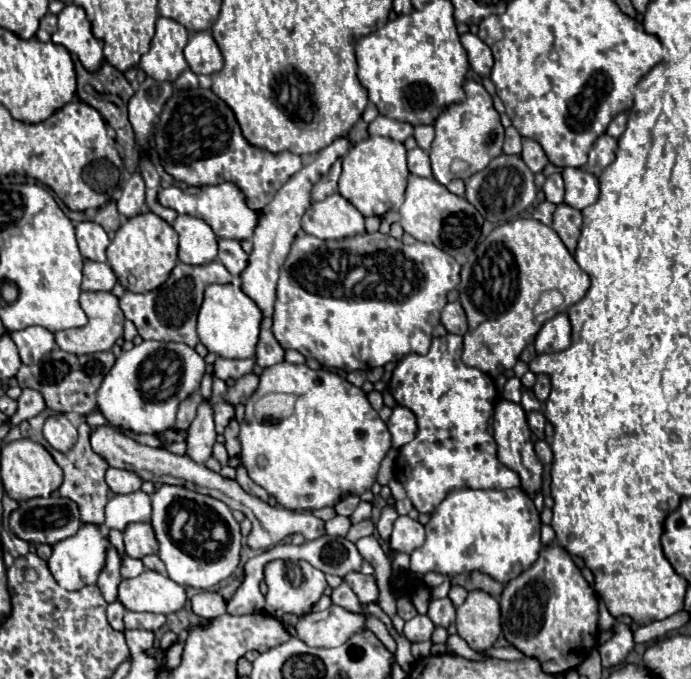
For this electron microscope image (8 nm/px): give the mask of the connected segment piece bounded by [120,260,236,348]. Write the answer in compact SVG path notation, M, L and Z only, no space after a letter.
M214 260L206 266L188 266L188 264L178 262L174 266L174 270L170 272L168 280L160 288L156 288L152 292L144 292L144 294L126 292L120 298L120 308L122 308L124 316L136 324L138 334L144 340L184 342L194 348L198 344L196 316L198 316L198 310L202 304L202 294L208 284L216 284L216 282L218 284L236 282L234 276L230 276L230 272L224 268L222 262Z

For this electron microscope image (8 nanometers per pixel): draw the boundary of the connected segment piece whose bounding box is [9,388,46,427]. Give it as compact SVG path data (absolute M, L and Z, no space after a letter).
M24 388L22 396L18 398L18 412L9 418L9 423L11 427L14 427L22 420L28 420L28 418L40 414L44 408L46 408L46 404L44 404L44 398L40 396L40 392L36 392L32 388Z

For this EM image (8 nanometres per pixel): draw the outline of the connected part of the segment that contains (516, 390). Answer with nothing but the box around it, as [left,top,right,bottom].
[502,376,522,402]

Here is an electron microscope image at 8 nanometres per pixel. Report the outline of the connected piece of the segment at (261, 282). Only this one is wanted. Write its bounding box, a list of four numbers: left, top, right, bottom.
[240,136,350,368]

